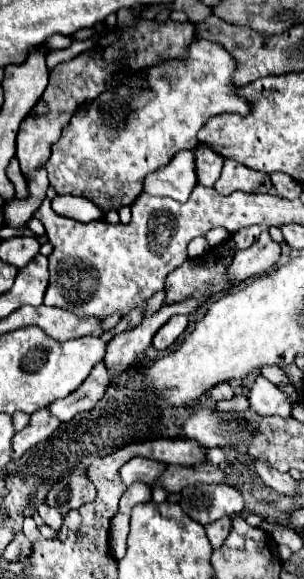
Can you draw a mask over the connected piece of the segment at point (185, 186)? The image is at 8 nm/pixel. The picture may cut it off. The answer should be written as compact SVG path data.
M180 151L178 155L174 155L174 159L166 167L160 167L158 171L146 175L146 179L144 179L144 191L146 193L158 195L158 197L170 197L170 199L176 199L180 203L184 203L190 197L194 187L196 187L194 151Z

